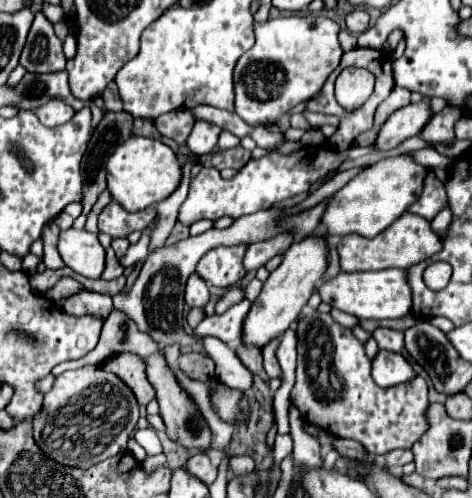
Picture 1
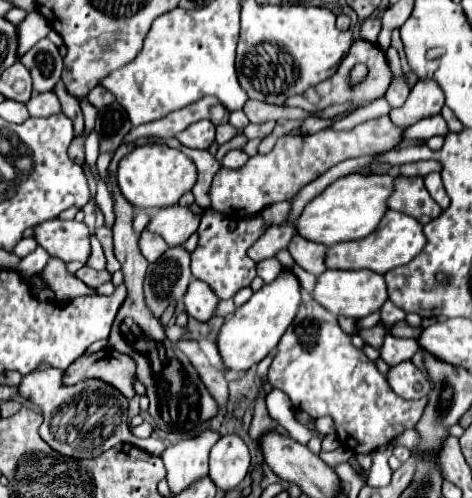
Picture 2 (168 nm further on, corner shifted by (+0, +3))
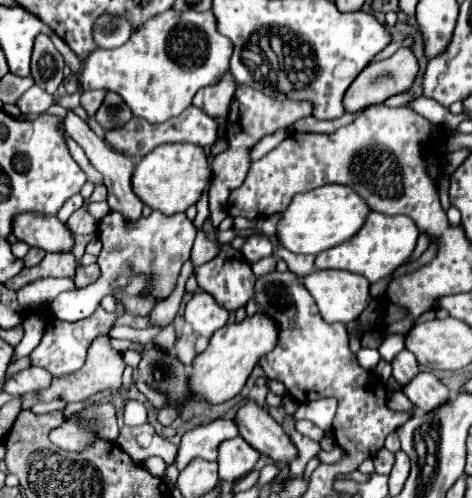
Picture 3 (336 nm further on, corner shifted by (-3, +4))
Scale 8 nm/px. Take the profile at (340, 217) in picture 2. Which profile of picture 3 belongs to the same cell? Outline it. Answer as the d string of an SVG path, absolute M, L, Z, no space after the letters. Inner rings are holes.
M326 184L322 188L296 194L290 202L290 206L280 214L280 220L276 224L276 238L280 246L294 254L320 254L322 250L328 250L332 246L338 246L346 240L350 240L360 226L364 224L370 208L366 202L352 192L352 188L338 186L338 184Z

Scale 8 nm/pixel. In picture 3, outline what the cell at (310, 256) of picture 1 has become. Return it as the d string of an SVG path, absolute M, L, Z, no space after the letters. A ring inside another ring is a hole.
M260 312L252 318L244 318L242 322L232 322L216 330L216 334L210 338L208 348L202 354L198 354L192 362L190 396L200 396L208 404L222 404L234 398L244 388L252 368L264 354L268 354L276 346L276 342L276 322Z

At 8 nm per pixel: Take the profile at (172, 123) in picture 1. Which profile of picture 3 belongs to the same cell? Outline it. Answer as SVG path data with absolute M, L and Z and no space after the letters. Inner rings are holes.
M228 72L228 76L224 76L224 80L220 80L220 84L210 84L208 88L202 88L200 92L196 92L192 104L202 108L212 118L218 118L218 116L226 118L228 104L234 96L234 90L236 90L236 82L232 80L232 74Z

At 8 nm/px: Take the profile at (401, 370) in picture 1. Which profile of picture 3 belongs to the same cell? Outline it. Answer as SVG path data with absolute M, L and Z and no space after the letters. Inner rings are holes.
M420 372L408 386L404 386L404 394L420 412L432 412L452 398L450 390L430 372Z

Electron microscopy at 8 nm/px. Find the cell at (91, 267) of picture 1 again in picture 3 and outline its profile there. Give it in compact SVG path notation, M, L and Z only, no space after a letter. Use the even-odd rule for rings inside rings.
M24 212L12 220L12 234L28 246L46 252L68 252L74 246L70 230L56 218L40 212Z

